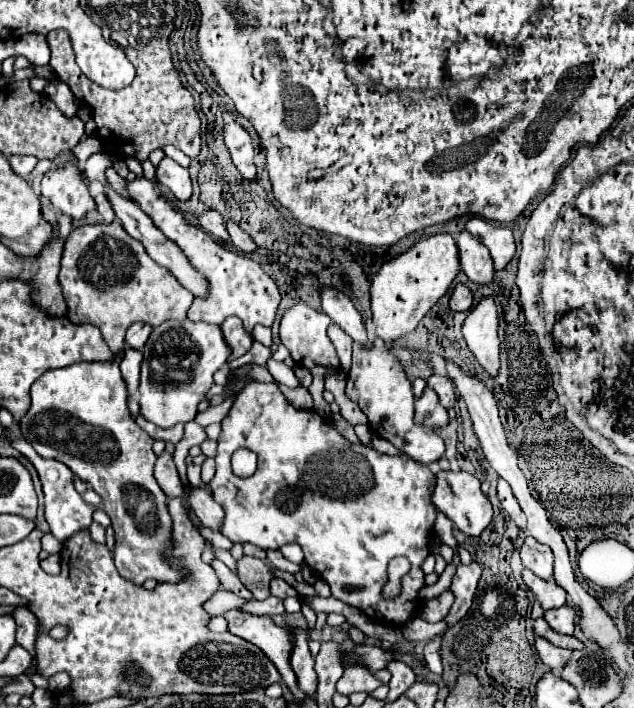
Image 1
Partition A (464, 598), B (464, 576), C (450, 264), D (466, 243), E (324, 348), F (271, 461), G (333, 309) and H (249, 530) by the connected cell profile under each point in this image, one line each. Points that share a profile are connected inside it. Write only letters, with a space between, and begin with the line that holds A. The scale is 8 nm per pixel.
A B
C
D
E
F H
G

